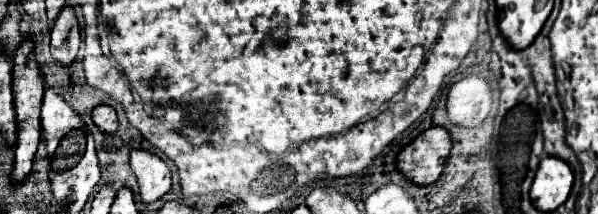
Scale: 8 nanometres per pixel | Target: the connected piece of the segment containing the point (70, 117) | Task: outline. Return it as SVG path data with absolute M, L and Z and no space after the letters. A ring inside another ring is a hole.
M47 89L41 109L41 131L41 137L47 143L47 155L53 157L59 143L71 131L85 131L85 125L61 95L57 95L53 89Z

